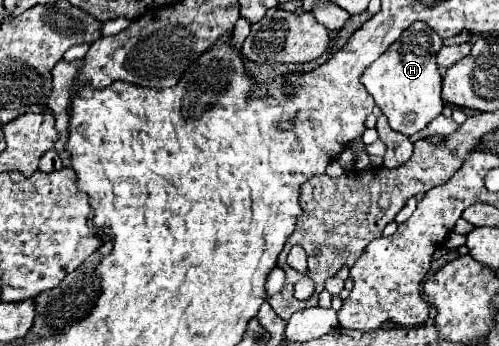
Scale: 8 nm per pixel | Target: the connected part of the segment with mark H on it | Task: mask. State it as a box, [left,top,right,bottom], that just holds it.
[362,21,444,135]

